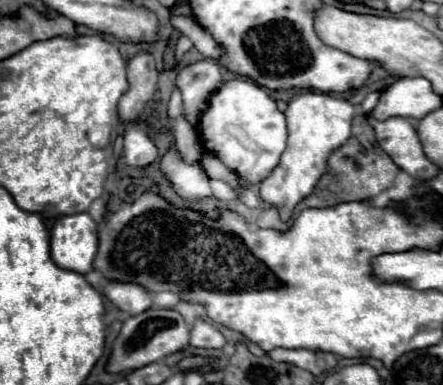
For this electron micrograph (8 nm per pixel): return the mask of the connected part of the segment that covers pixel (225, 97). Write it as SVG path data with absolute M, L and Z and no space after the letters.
M237 78L229 80L215 92L209 102L209 110L201 120L201 142L207 150L217 152L217 158L235 170L247 184L259 184L279 162L279 154L287 144L285 114L277 110L277 104L269 94L253 80Z

